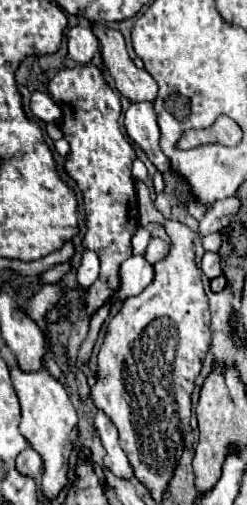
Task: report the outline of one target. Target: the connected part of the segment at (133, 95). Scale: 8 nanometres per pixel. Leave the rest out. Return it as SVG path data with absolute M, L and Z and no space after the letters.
M91 22L91 30L95 32L97 40L101 42L101 54L107 70L111 72L117 90L127 96L131 102L153 102L157 96L157 82L151 78L149 72L137 70L133 60L127 56L123 34L115 28L101 26Z

